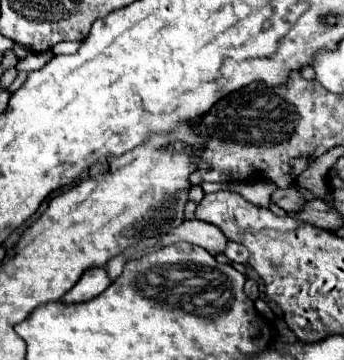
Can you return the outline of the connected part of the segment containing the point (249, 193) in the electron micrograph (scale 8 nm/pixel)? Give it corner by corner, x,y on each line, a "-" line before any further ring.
246,181
204,182
201,187
206,194
219,190
229,190
239,193
252,204
262,208
269,208
271,193
277,189
277,186
271,181
269,181
268,185
251,184
251,182

